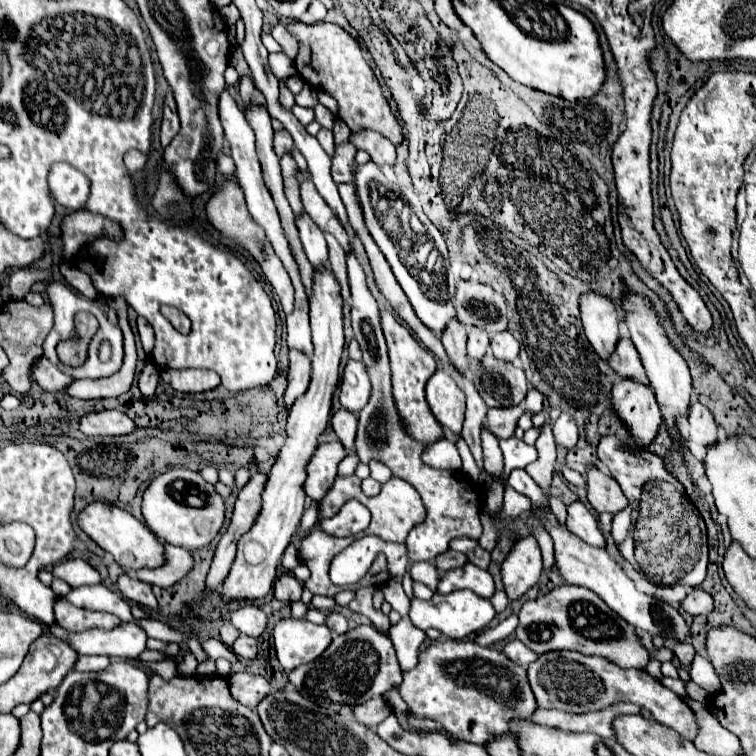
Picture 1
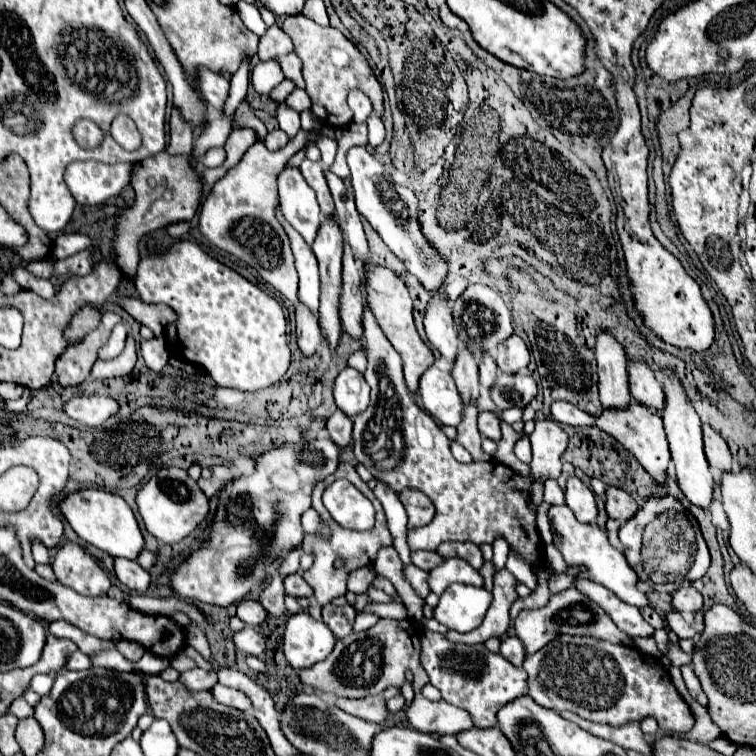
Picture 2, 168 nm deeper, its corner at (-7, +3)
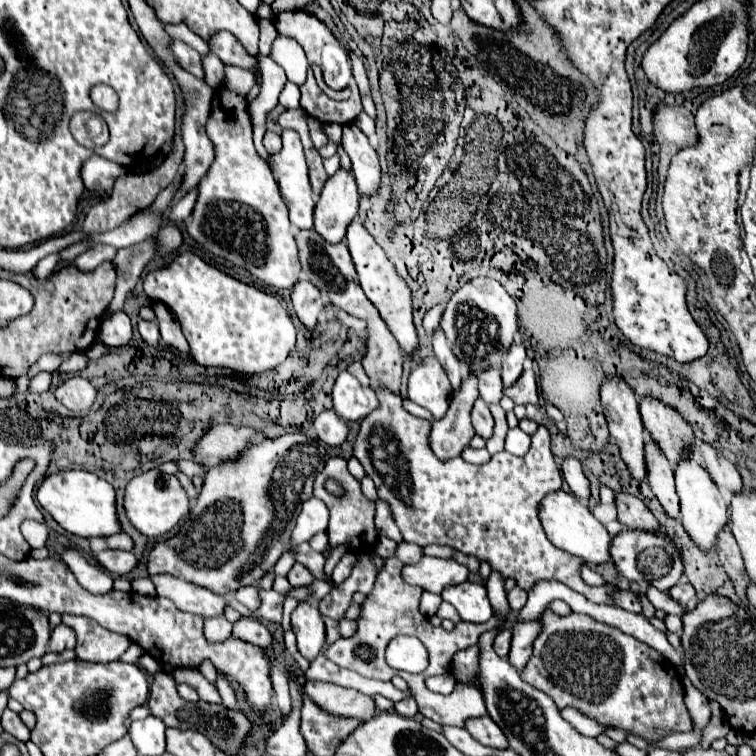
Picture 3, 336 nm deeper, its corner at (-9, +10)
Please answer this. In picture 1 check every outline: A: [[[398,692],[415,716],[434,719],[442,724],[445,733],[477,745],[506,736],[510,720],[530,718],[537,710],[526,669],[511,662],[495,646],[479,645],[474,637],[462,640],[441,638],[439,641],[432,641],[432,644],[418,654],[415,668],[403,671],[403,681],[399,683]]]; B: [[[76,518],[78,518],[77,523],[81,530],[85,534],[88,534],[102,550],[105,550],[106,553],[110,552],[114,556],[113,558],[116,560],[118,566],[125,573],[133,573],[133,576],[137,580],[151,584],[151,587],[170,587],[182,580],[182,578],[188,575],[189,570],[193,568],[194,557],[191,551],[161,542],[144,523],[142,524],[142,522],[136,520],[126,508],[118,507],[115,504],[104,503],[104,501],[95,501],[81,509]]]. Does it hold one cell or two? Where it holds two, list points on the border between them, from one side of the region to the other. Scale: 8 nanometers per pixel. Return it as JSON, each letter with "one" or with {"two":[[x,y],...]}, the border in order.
{"A":"one","B":{"two":[[163,543],[164,558],[160,565],[151,568],[141,568],[132,572]]}}

